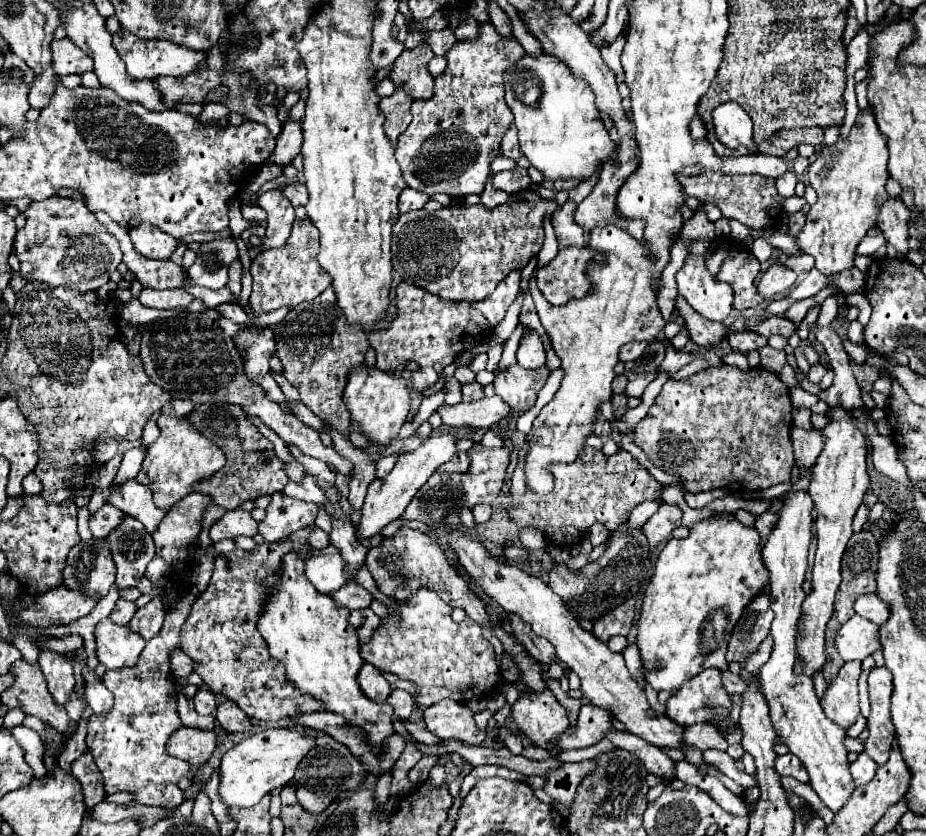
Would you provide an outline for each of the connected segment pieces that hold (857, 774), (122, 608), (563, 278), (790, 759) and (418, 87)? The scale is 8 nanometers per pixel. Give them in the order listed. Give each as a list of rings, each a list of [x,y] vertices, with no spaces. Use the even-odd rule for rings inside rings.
[[[862,752],[862,754],[858,756],[858,760],[850,764],[850,772],[852,772],[854,784],[856,784],[856,786],[862,786],[862,784],[870,782],[870,778],[874,778],[876,766],[878,766],[878,764],[876,764],[866,752]]]
[[[120,598],[120,600],[116,602],[116,608],[114,608],[112,614],[110,614],[110,620],[116,622],[116,624],[128,624],[128,622],[132,620],[132,616],[136,614],[136,610],[138,610],[138,606],[136,606],[134,602]]]
[[[590,246],[562,248],[550,264],[546,264],[544,268],[538,270],[538,288],[540,288],[542,296],[552,306],[564,306],[564,304],[568,304],[570,298],[584,298],[590,288],[588,278],[586,278],[586,262],[588,260],[596,260],[596,264],[606,264],[606,256],[600,250],[594,250]]]
[[[786,754],[786,756],[778,756],[776,758],[776,770],[780,776],[792,776],[802,784],[808,784],[808,774],[806,768],[802,766],[802,762],[798,758],[794,758],[794,754]]]
[[[426,42],[418,44],[414,50],[404,50],[394,70],[390,72],[390,78],[396,86],[404,86],[408,94],[416,100],[430,100],[434,94],[434,78],[428,72],[428,60],[434,56],[430,46]]]

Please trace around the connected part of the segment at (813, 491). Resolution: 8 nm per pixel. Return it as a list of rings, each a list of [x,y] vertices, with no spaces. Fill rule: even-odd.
[[[844,406],[828,408],[826,416],[830,418],[826,428],[822,428],[822,436],[826,438],[826,444],[812,466],[814,478],[810,480],[810,488],[808,488],[808,494],[818,512],[816,518],[818,548],[816,548],[816,560],[812,568],[812,592],[808,594],[802,606],[804,616],[800,622],[800,638],[798,638],[800,662],[796,666],[796,672],[804,672],[808,676],[820,670],[822,664],[826,662],[824,628],[834,612],[834,596],[840,586],[840,560],[852,536],[852,518],[858,506],[862,504],[862,498],[870,484],[870,476],[866,470],[866,454],[868,454],[866,436],[852,424],[850,412]]]

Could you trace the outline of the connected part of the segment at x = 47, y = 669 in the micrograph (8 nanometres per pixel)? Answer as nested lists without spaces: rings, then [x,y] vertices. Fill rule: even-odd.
[[[42,650],[38,664],[40,664],[42,674],[46,676],[48,692],[52,694],[54,702],[64,706],[76,684],[72,664],[68,662],[68,658],[64,654],[58,654],[52,650]]]

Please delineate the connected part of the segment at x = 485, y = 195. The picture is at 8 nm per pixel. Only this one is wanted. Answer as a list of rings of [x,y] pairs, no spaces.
[[[488,182],[488,184],[486,184],[486,188],[484,188],[484,192],[480,194],[482,204],[484,204],[488,210],[492,210],[492,208],[496,208],[496,206],[504,204],[504,202],[508,200],[508,196],[510,196],[510,194],[506,194],[504,190],[494,188],[494,186],[492,186],[492,182]]]

